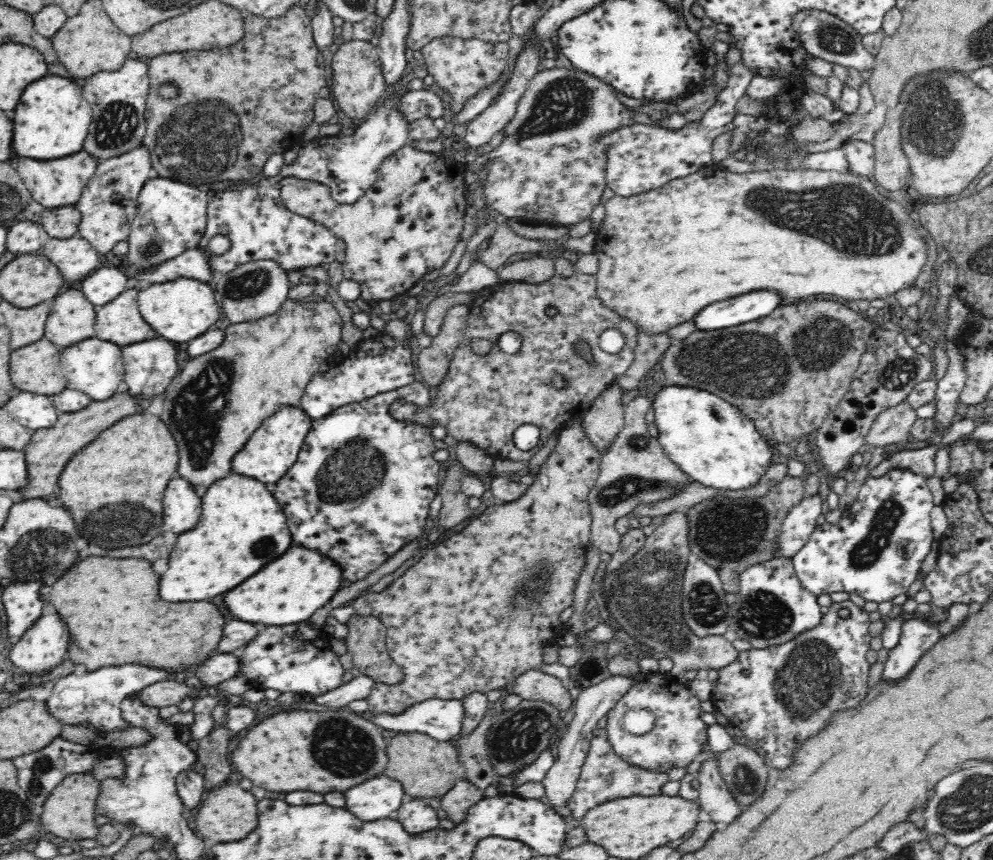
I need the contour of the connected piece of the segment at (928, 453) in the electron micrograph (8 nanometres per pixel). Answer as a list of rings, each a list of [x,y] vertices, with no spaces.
[[[930,442],[916,444],[916,446],[906,448],[905,451],[888,455],[881,464],[870,470],[869,476],[879,478],[890,470],[900,468],[925,476],[925,479],[928,480],[935,476],[935,456],[938,446]]]

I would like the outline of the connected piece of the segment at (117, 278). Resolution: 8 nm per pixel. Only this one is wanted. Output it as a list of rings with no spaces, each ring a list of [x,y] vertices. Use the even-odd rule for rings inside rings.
[[[112,264],[96,269],[86,276],[81,283],[82,292],[92,304],[108,304],[116,296],[120,296],[126,286],[132,286],[132,282],[118,269],[112,268]]]

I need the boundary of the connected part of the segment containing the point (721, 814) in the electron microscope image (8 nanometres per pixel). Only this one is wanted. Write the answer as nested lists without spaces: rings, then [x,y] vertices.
[[[708,744],[704,745],[699,752],[703,762],[697,777],[700,782],[699,805],[702,814],[708,812],[712,822],[730,824],[740,814],[740,806],[736,804],[728,785],[720,774],[714,753]]]

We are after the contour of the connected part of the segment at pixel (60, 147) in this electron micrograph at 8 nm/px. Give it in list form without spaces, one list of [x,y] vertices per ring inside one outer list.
[[[46,75],[46,78],[36,80],[26,88],[20,104],[14,110],[14,152],[18,156],[36,160],[52,160],[76,154],[83,149],[92,118],[92,108],[84,100],[76,82],[70,82],[68,77]]]

